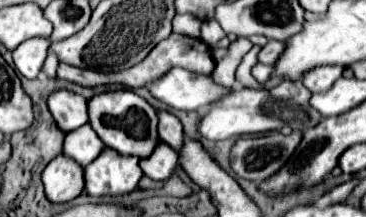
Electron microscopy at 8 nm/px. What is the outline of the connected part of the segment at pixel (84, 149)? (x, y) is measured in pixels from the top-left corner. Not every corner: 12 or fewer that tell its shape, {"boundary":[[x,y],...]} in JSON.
{"boundary":[[87,125],[65,135],[63,153],[81,167],[105,147]]}

